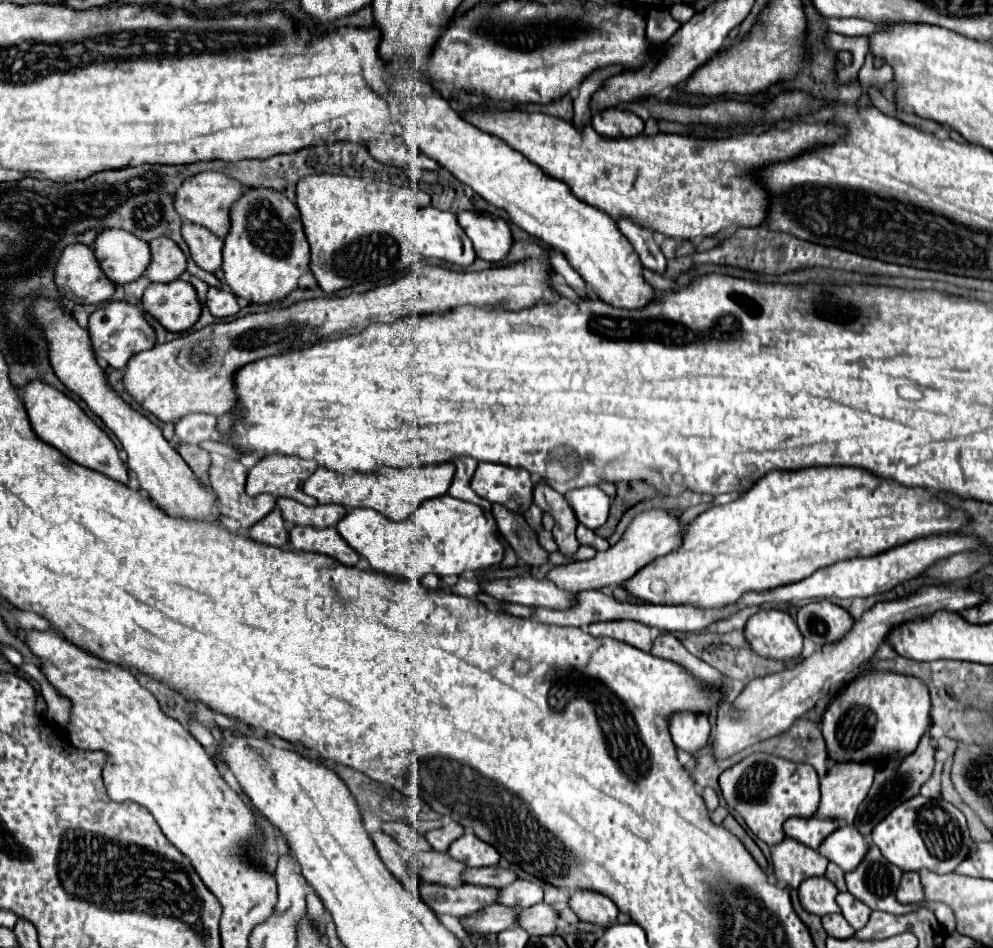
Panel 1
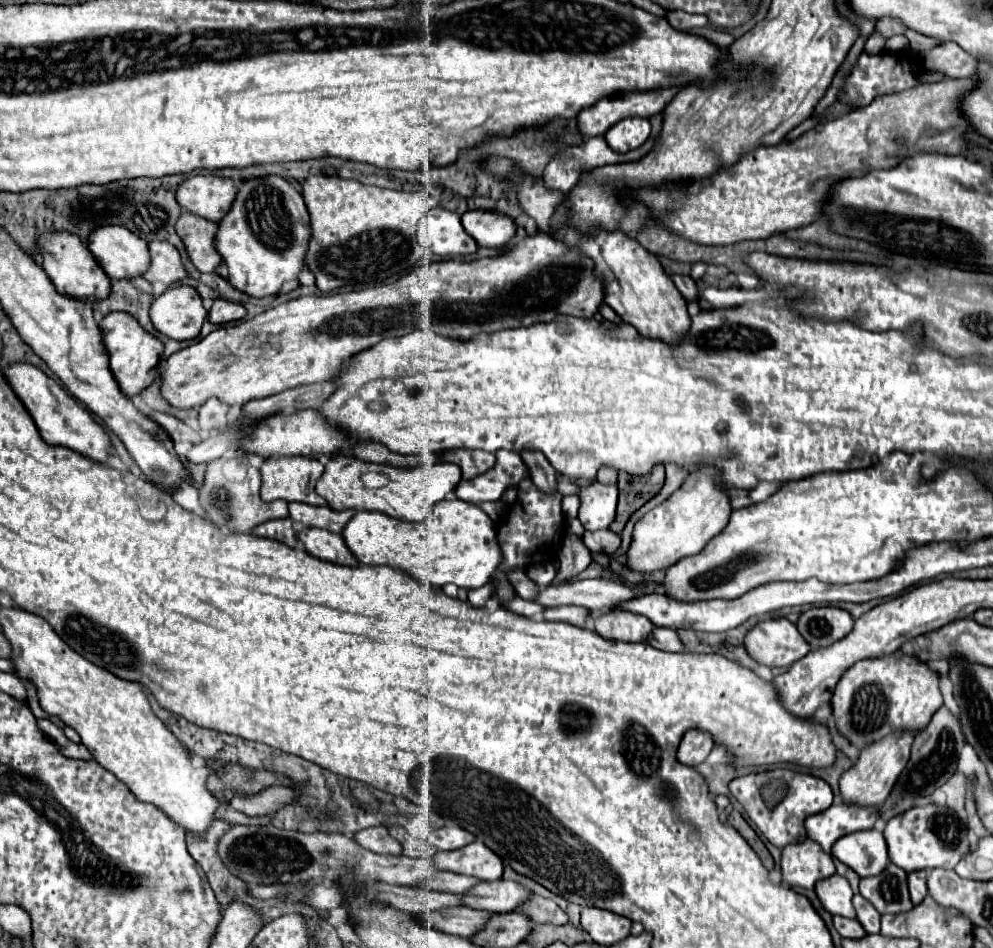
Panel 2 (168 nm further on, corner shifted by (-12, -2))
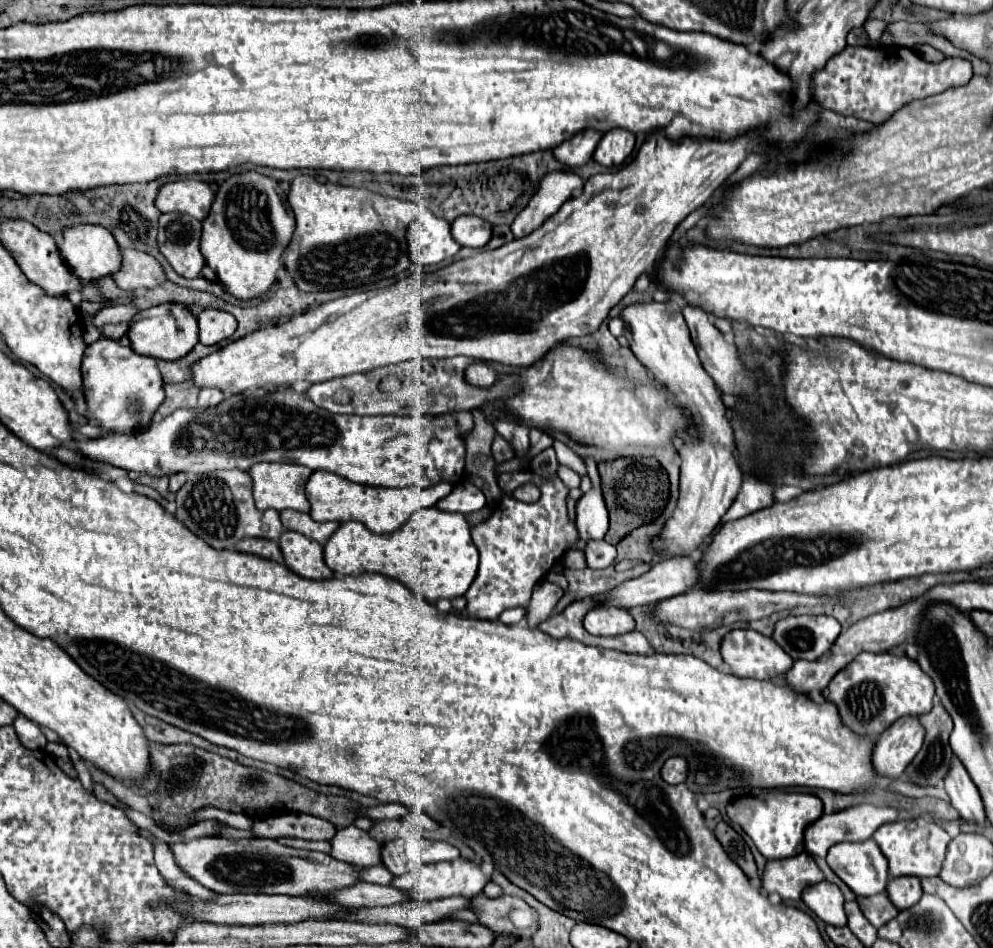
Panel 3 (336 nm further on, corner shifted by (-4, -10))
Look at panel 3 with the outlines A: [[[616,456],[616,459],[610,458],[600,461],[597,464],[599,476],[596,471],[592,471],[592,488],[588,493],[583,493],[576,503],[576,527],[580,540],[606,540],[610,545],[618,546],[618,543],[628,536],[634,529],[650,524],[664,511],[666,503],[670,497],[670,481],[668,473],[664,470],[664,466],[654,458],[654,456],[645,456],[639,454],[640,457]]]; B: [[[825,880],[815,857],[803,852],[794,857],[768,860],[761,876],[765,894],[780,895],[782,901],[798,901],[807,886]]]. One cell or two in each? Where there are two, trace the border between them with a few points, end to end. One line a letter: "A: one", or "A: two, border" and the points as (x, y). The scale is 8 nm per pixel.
A: two, border (600, 477), (600, 492), (608, 514), (608, 528), (603, 536), (604, 539)
B: one

